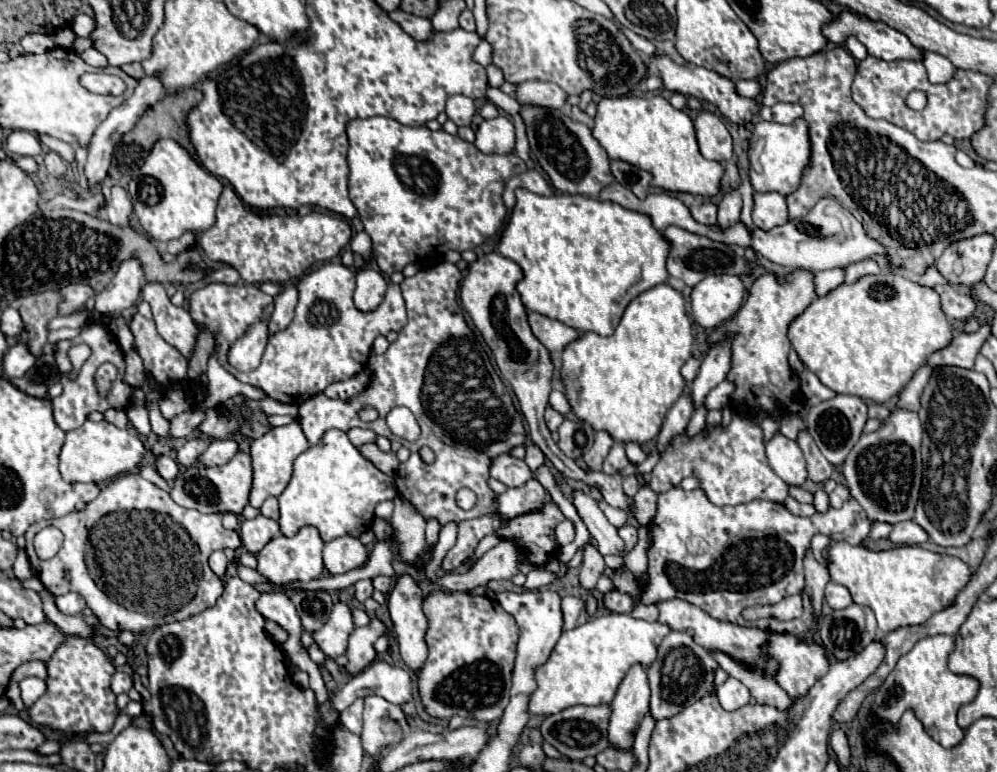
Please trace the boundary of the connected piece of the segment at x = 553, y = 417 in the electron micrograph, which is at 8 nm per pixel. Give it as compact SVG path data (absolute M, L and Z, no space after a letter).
M547 405L547 409L545 409L545 423L547 423L549 431L557 431L557 427L559 427L561 421L563 421L563 415L557 413L551 405Z

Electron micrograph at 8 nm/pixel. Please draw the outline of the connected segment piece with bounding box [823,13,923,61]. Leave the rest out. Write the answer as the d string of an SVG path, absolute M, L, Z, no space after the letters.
M841 13L833 23L823 27L823 35L827 35L827 39L837 45L845 43L847 35L855 35L865 45L867 53L877 59L923 61L923 49L915 47L903 33L881 21L871 21L853 13Z

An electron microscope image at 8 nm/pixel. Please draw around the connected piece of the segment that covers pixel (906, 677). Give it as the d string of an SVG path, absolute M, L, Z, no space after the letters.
M929 635L915 643L915 647L905 653L883 685L877 689L873 699L861 709L859 723L867 727L871 723L871 715L877 715L887 721L899 721L905 709L913 709L927 729L927 733L943 747L957 745L965 731L957 725L957 711L961 705L973 701L979 689L979 681L969 675L957 675L947 667L947 655L951 653L953 637L951 635Z

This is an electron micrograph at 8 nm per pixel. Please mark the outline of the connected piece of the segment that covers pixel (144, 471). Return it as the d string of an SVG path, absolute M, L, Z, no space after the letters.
M151 466L142 467L140 475L143 478L155 483L155 485L157 485L159 488L167 492L170 492L170 487L168 483L157 473L157 471L153 467Z

